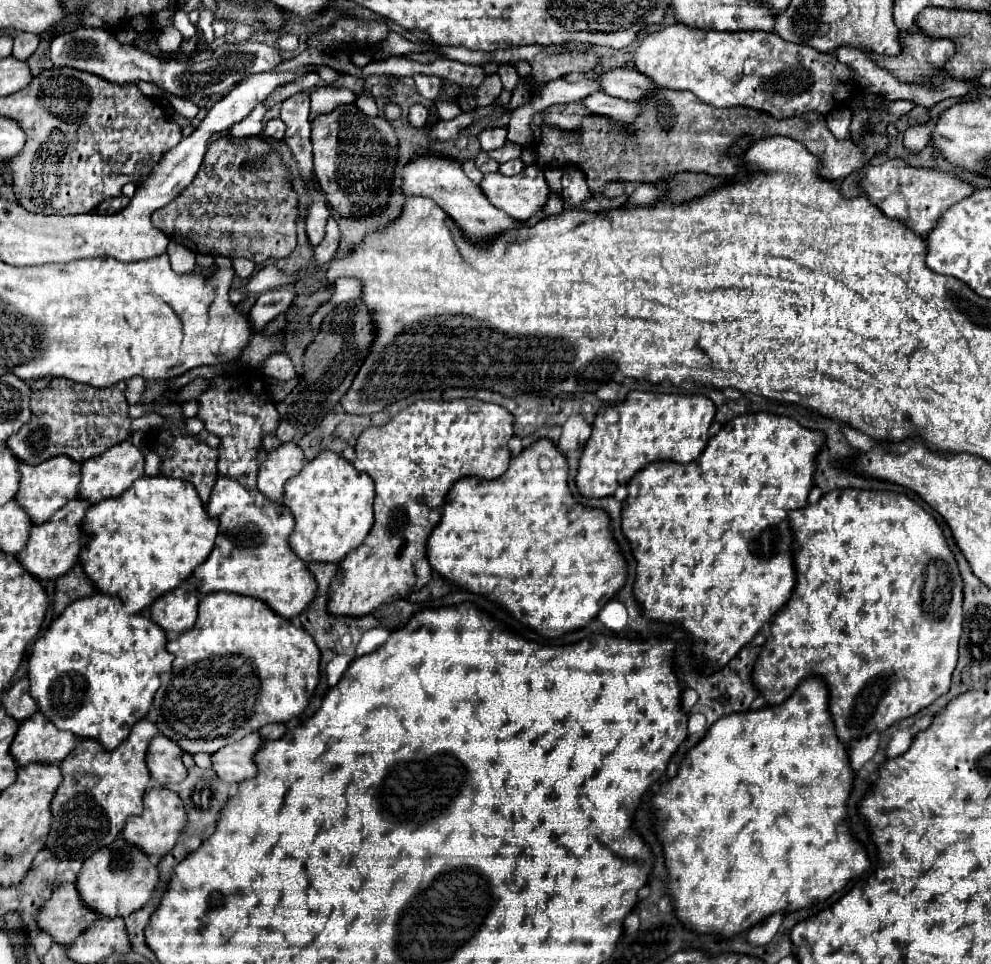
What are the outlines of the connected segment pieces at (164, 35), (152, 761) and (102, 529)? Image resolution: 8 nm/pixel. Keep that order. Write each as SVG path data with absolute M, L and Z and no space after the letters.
M174 25L166 26L162 31L161 35L158 37L157 46L165 54L173 54L174 51L178 51L182 39L177 39L177 29Z
M157 735L147 751L147 767L151 771L151 777L155 777L159 785L183 781L187 777L187 769L181 761L181 755L183 751L179 745L175 745L175 741Z
M139 477L121 497L107 497L87 511L83 521L87 543L81 551L81 563L87 577L99 587L99 591L119 595L129 613L149 609L153 601L189 579L195 567L201 565L215 547L219 521L215 521L215 517L207 517L205 511L207 509L203 501L199 501L191 483L173 477Z

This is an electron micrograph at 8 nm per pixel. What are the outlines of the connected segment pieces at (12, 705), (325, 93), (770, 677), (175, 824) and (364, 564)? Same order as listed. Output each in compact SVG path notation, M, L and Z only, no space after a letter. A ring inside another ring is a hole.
M23 679L23 681L17 681L11 691L5 695L3 699L3 707L5 711L15 717L17 721L25 721L25 717L31 717L33 713L39 711L39 707L35 705L35 699L27 693L29 689L29 681Z
M319 85L311 93L311 117L317 117L321 113L333 111L337 105L353 103L355 93L347 87L333 87L333 85Z
M833 489L825 493L817 503L791 511L789 519L795 531L793 559L795 559L795 569L797 569L797 585L787 605L775 615L771 623L771 637L765 641L753 669L753 683L759 689L759 693L767 699L767 703L777 705L785 701L787 697L791 697L791 693L795 693L797 685L805 677L811 677L811 675L823 677L823 681L829 685L829 699L831 699L829 709L833 713L837 735L843 743L851 743L861 737L867 737L873 731L885 731L895 721L919 713L921 709L929 707L937 697L945 695L949 691L951 673L957 665L957 647L959 647L961 629L963 629L963 607L961 607L963 605L963 577L959 573L959 565L955 561L953 549L949 547L943 535L943 529L935 521L935 517L929 515L919 503L915 503L903 493Z
M157 787L157 789L149 789L143 797L145 803L145 811L137 817L129 817L125 827L123 827L123 837L129 843L135 843L137 847L141 847L145 853L151 855L167 855L177 839L183 835L185 825L187 825L187 811L183 809L183 801L179 801L177 793L171 793L165 787Z
M479 399L455 401L417 401L399 411L387 425L367 427L355 445L355 469L365 471L375 483L375 525L363 545L347 553L329 589L329 611L333 615L367 615L379 605L407 599L413 591L427 585L433 569L427 559L427 539L439 523L451 485L461 477L497 479L511 461L509 439L513 437L515 417L501 405Z

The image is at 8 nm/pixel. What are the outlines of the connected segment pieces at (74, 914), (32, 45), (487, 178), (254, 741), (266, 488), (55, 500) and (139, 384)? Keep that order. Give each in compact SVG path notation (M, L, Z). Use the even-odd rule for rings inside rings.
M63 883L53 891L39 915L39 927L47 931L55 943L69 945L87 931L99 915L83 905L83 899L73 883Z
M17 33L15 35L15 43L13 43L13 55L17 59L29 59L31 53L35 53L39 45L39 37L33 33Z
M529 165L513 177L501 171L485 173L479 187L491 205L503 209L517 221L527 221L549 197L549 185L537 165Z
M251 733L243 737L243 741L237 741L235 745L227 745L219 749L213 755L213 769L219 775L219 779L227 783L241 783L245 779L255 777L257 765L253 761L255 753L261 749L263 739L259 733Z
M281 443L275 451L267 453L259 465L257 487L271 501L283 497L283 487L287 479L295 477L305 465L303 449L297 443Z
M53 457L51 461L43 461L39 465L27 465L23 463L19 467L21 471L21 485L17 493L19 505L29 513L33 523L43 523L51 519L51 515L61 509L67 501L75 499L79 493L79 461L67 461L67 457Z
M133 377L131 381L127 381L127 401L131 401L131 405L139 405L143 393L145 393L145 379Z

